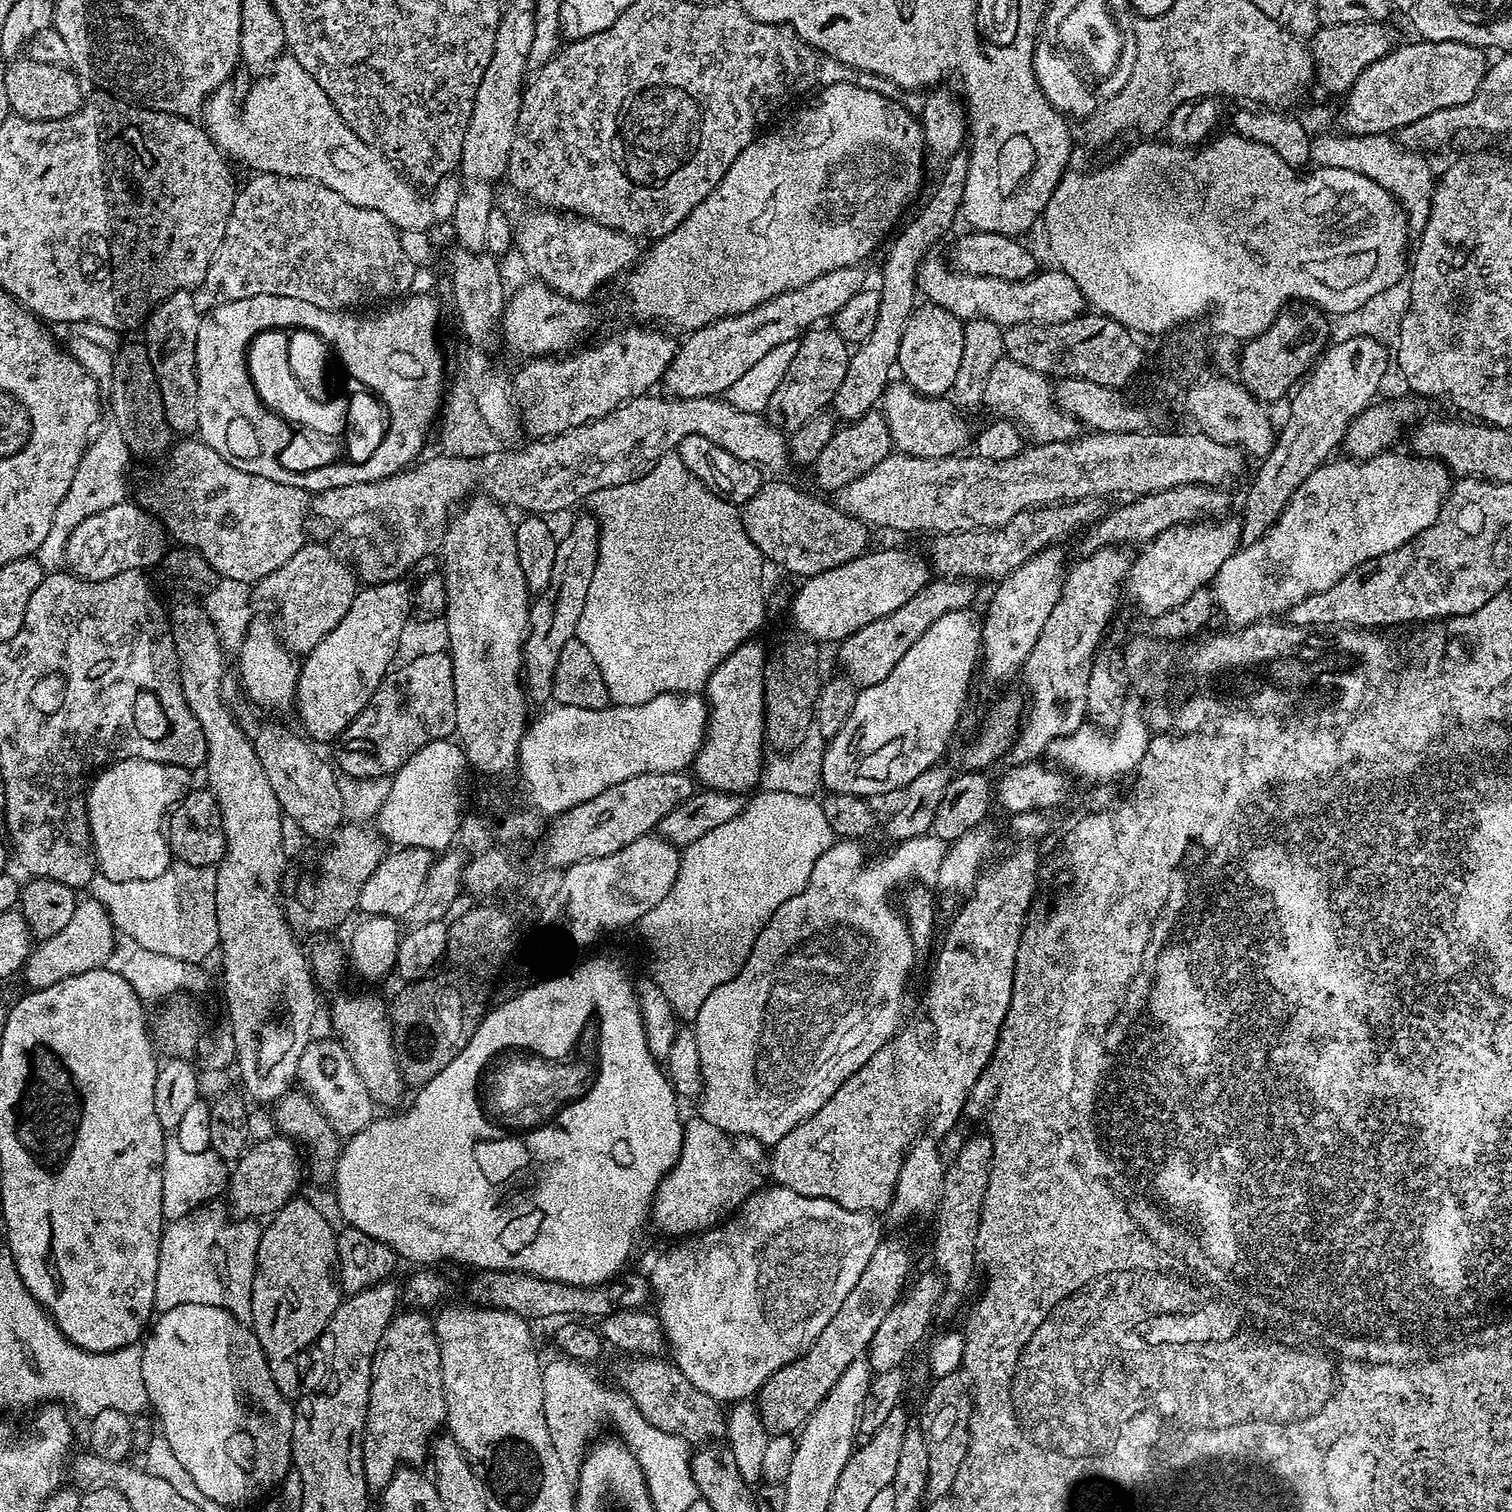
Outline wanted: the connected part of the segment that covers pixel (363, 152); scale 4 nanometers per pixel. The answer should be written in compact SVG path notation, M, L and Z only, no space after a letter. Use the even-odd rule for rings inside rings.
M291 54L281 55L280 59L276 61L275 69L267 76L257 79L255 83L256 85L252 88L252 96L248 96L244 100L244 112L236 105L235 98L228 93L228 90L213 92L208 98L208 103L204 106L203 127L225 157L231 158L233 161L235 161L234 159L241 160L242 163L256 168L252 170L257 173L266 172L286 177L302 177L303 180L312 180L322 184L340 194L351 205L362 206L363 209L378 210L382 214L386 214L388 221L397 230L428 232L435 220L448 222L453 219L458 197L455 179L441 180L439 184L435 185L433 192L436 193L433 194L432 200L420 201L419 194L415 192L417 189L401 175L396 165L391 160L387 160L385 156L380 155L379 152L374 151L369 144L362 142L362 138L358 138L358 134L354 134L354 130L350 130L350 126L346 126L346 122L338 114L338 110L334 110L330 98L326 98L322 86L318 86L318 82L314 82L314 78L310 78L310 74L306 74L306 70L302 70L302 66Z

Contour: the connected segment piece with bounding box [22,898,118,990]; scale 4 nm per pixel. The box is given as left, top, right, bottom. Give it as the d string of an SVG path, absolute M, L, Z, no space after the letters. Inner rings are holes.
M91 898L77 903L70 923L54 938L39 941L33 947L22 969L22 979L29 989L49 988L54 982L62 982L71 976L86 974L95 968L105 967L116 946L118 933L105 908Z

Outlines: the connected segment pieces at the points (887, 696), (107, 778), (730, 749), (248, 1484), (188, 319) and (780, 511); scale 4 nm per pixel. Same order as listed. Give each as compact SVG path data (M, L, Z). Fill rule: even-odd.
M975 609L950 611L934 622L907 650L890 674L876 684L863 687L858 693L853 712L858 716L872 714L876 706L890 710L892 720L910 726L914 752L910 754L910 738L906 744L904 780L912 783L926 769L937 765L945 752L968 700L972 676L978 668L982 652L983 617Z
M118 760L103 769L91 781L88 789L88 831L92 834L92 846L96 854L99 875L114 882L153 880L162 874L174 857L168 847L166 817L170 810L188 795L189 769L173 764L159 764L149 760Z
M749 642L738 646L734 654L730 654L710 674L706 685L706 703L710 713L708 731L704 744L694 761L694 776L700 780L705 789L714 792L738 792L748 794L760 783L760 773L766 761L765 739L765 705L764 705L764 670L766 655L764 648L757 642Z
M179 1304L174 1310L159 1313L142 1340L142 1382L159 1431L166 1442L170 1442L174 1458L182 1462L186 1474L194 1478L194 1486L198 1486L206 1498L225 1506L240 1504L259 1488L279 1485L293 1467L294 1413L288 1405L291 1403L280 1395L278 1386L274 1386L256 1333L245 1321L235 1320L226 1310Z
M189 289L168 296L149 313L144 324L144 349L150 358L159 393L162 394L166 420L178 434L190 434L198 428L198 386L196 372L197 336L202 319L201 312Z
M772 480L761 483L760 491L753 494L749 500L742 505L742 515L744 518L744 529L750 534L750 538L760 552L764 553L765 561L777 564L780 568L785 568L788 572L793 572L799 578L817 576L831 568L842 566L854 558L863 556L869 551L868 532L869 525L863 520L858 520L854 516L849 516L843 508L835 503L827 504L824 500L819 500L816 496L811 496L808 492L803 492L800 488L795 488L792 484L787 484L784 480Z

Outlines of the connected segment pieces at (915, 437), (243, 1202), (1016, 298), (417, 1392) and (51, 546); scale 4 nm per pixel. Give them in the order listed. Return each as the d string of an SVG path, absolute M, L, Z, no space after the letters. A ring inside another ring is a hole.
M903 381L891 383L884 392L882 411L890 426L893 447L899 452L936 459L959 455L971 443L970 426L960 418L961 411L951 399L922 396Z
M275 1134L269 1140L260 1140L251 1145L248 1151L235 1161L230 1172L226 1197L232 1203L231 1211L240 1218L271 1217L289 1200L297 1195L302 1168L296 1165L298 1148L283 1134Z
M936 254L929 255L920 265L918 288L924 292L931 303L950 310L959 320L965 322L983 318L993 320L995 324L1057 324L1073 320L1085 311L1086 301L1082 290L1065 272L1037 271L1036 275L1026 280L1003 280L993 276L975 276L956 271L947 259L939 260ZM948 263L948 264L947 264Z
M400 1310L392 1317L388 1323L388 1329L384 1331L384 1337L380 1343L380 1351L376 1353L376 1361L372 1363L372 1385L368 1391L368 1413L364 1423L364 1445L362 1446L362 1466L364 1467L364 1477L369 1489L382 1490L390 1482L390 1478L401 1466L420 1466L420 1463L427 1461L430 1456L430 1445L433 1443L432 1435L448 1419L448 1407L444 1397L444 1383L442 1382L442 1358L440 1357L440 1343L434 1331L434 1320L427 1311L424 1310Z
M119 430L104 432L89 443L78 462L78 470L74 474L74 482L70 482L70 490L66 490L66 498L58 502L58 510L54 510L54 518L50 522L50 534L42 541L42 546L34 553L36 561L45 570L60 570L66 564L66 546L70 542L70 534L90 518L90 514L98 514L115 504L125 503L124 475L128 472L130 453Z

